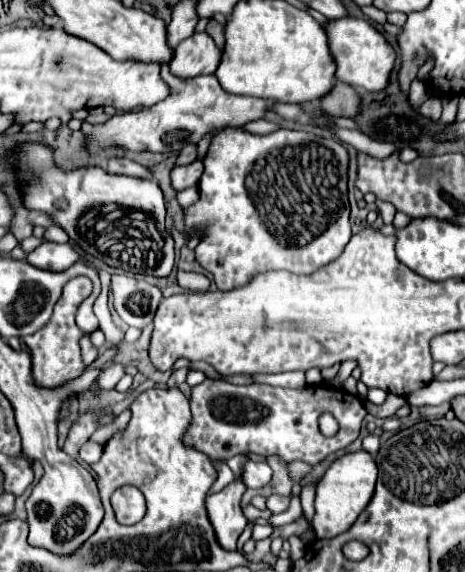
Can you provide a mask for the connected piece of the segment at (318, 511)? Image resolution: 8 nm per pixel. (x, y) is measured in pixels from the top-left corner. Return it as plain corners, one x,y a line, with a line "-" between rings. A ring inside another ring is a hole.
367,451
347,453
341,459
333,461
317,485
315,515
311,521
315,535
319,539
331,539
331,537
347,531
355,523
359,513
371,501
373,491
375,491
375,481
377,481
377,465

